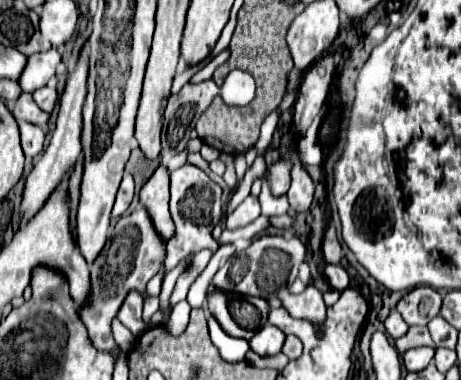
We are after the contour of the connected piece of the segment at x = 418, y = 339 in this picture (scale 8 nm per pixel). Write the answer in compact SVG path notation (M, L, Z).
M410 327L410 329L408 329L408 333L406 333L404 337L400 337L400 339L396 339L396 341L394 341L394 345L396 345L396 349L398 349L398 353L400 353L400 355L402 355L404 351L408 351L408 349L422 347L422 345L436 347L436 345L432 343L432 337L430 337L428 327Z

